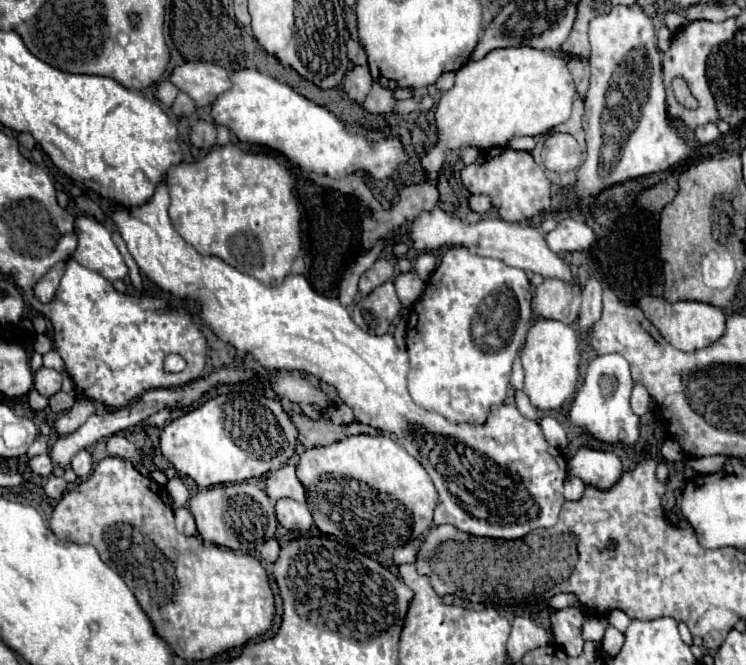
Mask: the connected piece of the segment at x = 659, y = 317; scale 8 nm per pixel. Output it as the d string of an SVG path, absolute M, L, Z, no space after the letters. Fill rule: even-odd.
M642 297L638 301L638 305L640 305L640 309L644 309L644 315L648 317L648 321L652 321L652 325L656 325L660 329L664 339L680 351L702 349L702 347L714 343L724 333L726 315L722 313L722 309L718 309L710 303L700 303L700 301L670 303L664 297Z

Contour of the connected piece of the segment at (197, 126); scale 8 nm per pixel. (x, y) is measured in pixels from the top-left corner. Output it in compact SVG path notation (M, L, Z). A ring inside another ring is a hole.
M196 121L190 131L190 141L198 149L210 149L216 145L216 123L214 121Z

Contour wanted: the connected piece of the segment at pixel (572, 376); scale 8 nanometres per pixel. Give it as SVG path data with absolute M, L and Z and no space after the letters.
M538 319L526 337L526 345L522 349L522 365L524 365L524 391L530 397L530 403L540 411L552 411L562 407L564 403L576 397L580 377L582 377L582 353L580 353L580 337L576 329L562 321Z

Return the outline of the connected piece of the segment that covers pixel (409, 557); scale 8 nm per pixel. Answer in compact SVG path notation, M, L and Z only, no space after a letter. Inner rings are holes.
M400 547L394 551L392 561L394 565L404 565L404 563L412 563L416 557L416 547Z

